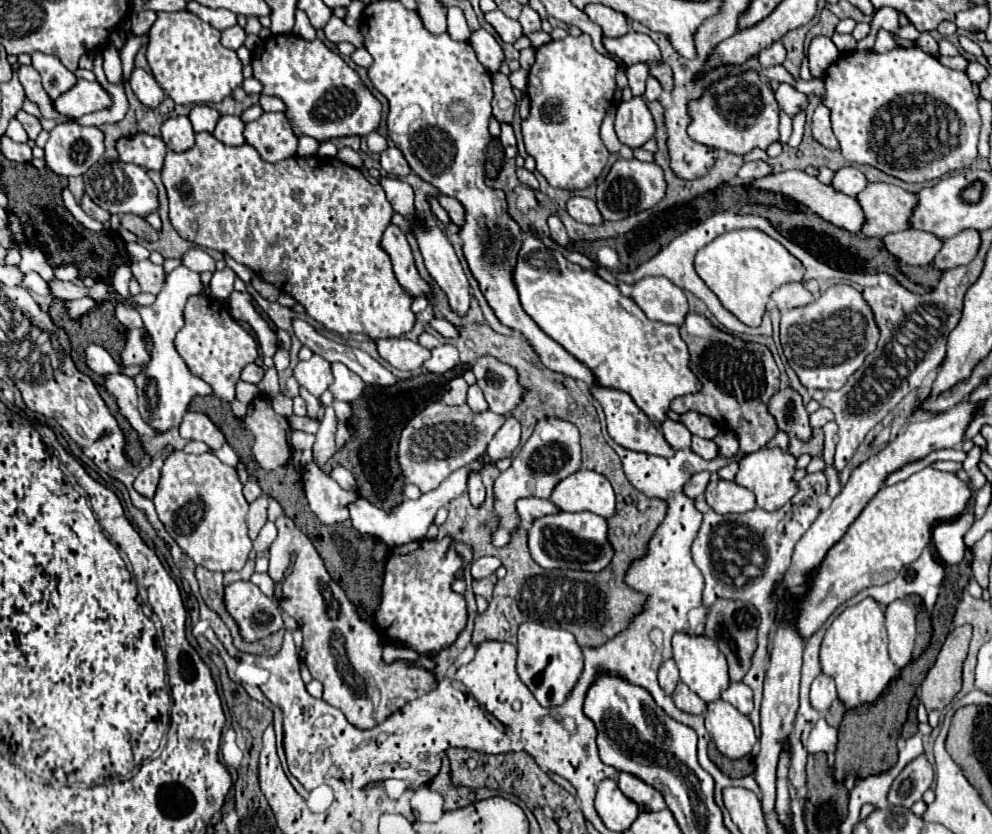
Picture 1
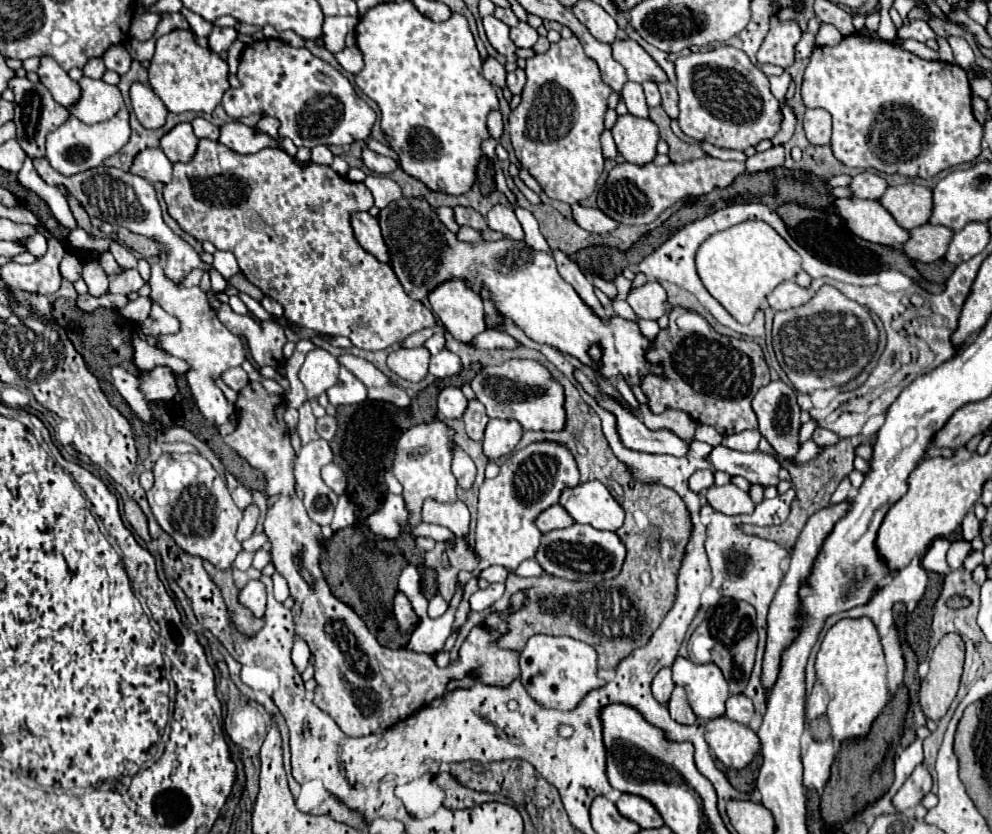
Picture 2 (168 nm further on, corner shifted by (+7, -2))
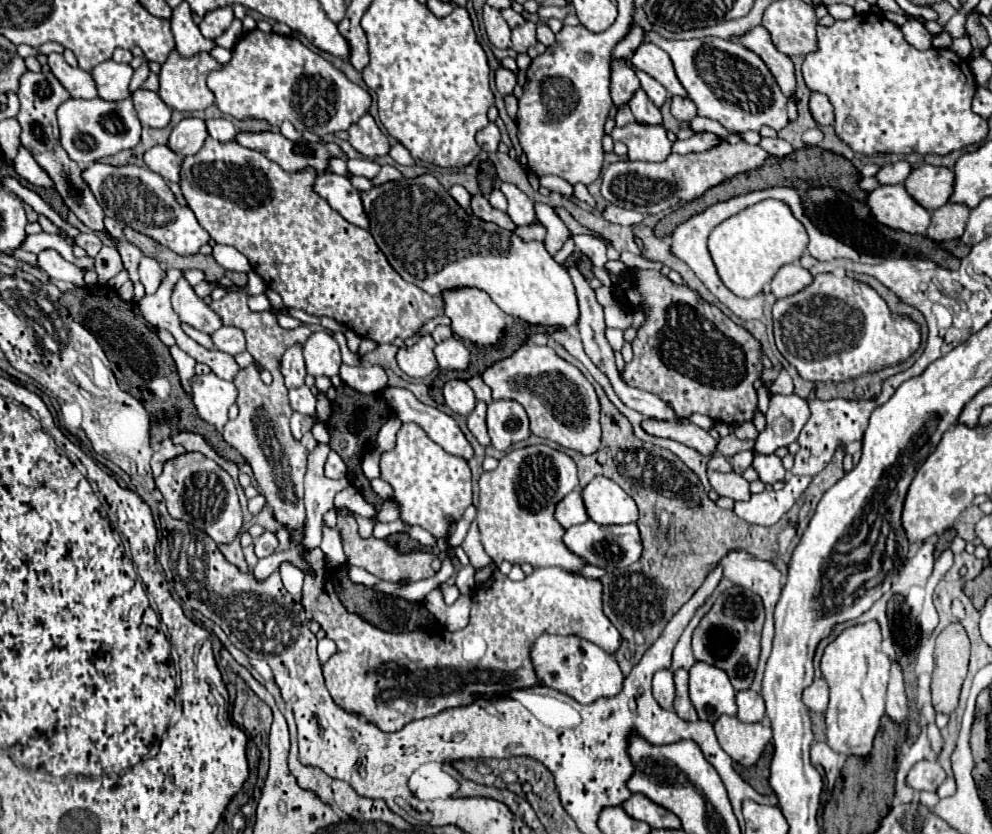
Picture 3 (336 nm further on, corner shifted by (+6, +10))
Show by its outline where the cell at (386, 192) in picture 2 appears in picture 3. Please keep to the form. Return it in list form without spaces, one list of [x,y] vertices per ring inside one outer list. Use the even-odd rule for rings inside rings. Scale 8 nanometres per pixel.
[[[385,165],[385,167],[381,167],[381,171],[373,177],[373,185],[375,187],[379,187],[379,185],[383,185],[383,183],[389,183],[389,181],[399,181],[403,175],[395,169],[395,167],[391,167],[391,165]]]

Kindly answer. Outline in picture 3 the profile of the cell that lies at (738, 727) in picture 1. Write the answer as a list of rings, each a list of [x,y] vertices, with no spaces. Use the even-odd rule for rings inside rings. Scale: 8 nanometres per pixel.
[[[721,715],[713,727],[723,751],[745,767],[757,763],[771,739],[771,727],[767,723],[743,723],[733,715]]]

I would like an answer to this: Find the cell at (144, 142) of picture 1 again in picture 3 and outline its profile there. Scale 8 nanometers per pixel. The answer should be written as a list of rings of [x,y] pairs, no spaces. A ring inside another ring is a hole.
[[[155,145],[145,153],[145,165],[159,173],[163,179],[177,183],[179,181],[179,169],[181,169],[181,157],[173,153],[167,145]]]

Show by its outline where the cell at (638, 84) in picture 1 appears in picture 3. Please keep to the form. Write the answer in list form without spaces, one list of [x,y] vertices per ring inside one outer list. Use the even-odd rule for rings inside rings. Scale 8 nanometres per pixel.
[[[637,89],[629,101],[629,107],[635,115],[635,121],[641,121],[641,123],[649,123],[649,125],[655,125],[655,123],[661,123],[661,111],[649,101],[649,97],[645,97],[645,91],[643,89]]]

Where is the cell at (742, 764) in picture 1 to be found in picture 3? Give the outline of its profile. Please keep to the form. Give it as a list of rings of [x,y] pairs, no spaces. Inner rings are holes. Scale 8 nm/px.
[[[767,745],[767,749],[763,751],[763,755],[759,757],[759,761],[757,761],[755,765],[741,769],[741,777],[743,777],[755,791],[759,791],[759,793],[763,793],[763,795],[771,795],[771,793],[773,793],[771,787],[769,787],[769,781],[767,781],[767,777],[769,777],[771,753],[773,753],[773,749],[771,749],[771,745]]]

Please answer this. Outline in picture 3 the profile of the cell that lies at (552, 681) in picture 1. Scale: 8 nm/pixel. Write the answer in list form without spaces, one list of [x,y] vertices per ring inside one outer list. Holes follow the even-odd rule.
[[[541,635],[531,645],[531,663],[535,675],[543,685],[557,689],[579,703],[591,703],[603,695],[617,695],[621,691],[623,673],[613,659],[613,655],[605,653],[599,645],[575,637],[575,635]]]

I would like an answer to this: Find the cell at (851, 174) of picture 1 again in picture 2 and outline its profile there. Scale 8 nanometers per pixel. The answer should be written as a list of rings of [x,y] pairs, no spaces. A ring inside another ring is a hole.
[[[860,173],[852,179],[850,183],[850,189],[856,197],[862,197],[862,199],[880,199],[884,195],[884,191],[888,189],[888,183],[886,179],[874,175],[874,173]]]

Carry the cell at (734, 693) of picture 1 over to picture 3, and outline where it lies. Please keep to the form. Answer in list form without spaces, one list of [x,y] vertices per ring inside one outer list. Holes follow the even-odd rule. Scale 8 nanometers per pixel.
[[[745,689],[737,691],[737,717],[743,723],[757,723],[765,717],[765,705],[759,693]]]

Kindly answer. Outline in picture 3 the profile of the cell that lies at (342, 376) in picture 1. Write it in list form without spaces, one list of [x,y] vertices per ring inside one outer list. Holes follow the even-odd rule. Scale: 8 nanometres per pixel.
[[[341,365],[339,377],[345,385],[349,385],[359,393],[377,393],[387,385],[387,373],[379,365],[363,365],[363,367]]]

